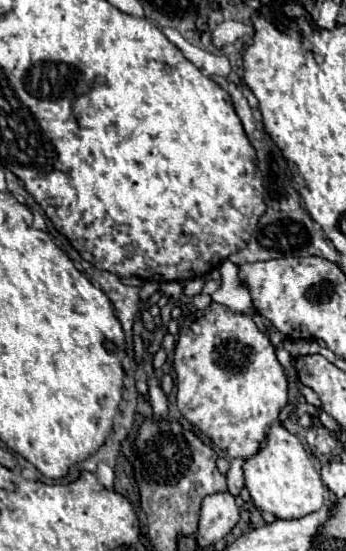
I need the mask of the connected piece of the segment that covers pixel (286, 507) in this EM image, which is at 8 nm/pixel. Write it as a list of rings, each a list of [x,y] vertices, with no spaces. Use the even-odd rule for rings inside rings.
[[[281,423],[269,425],[267,443],[253,457],[245,459],[243,475],[251,499],[261,511],[273,513],[277,519],[299,519],[323,507],[323,481],[307,457],[301,441]]]

